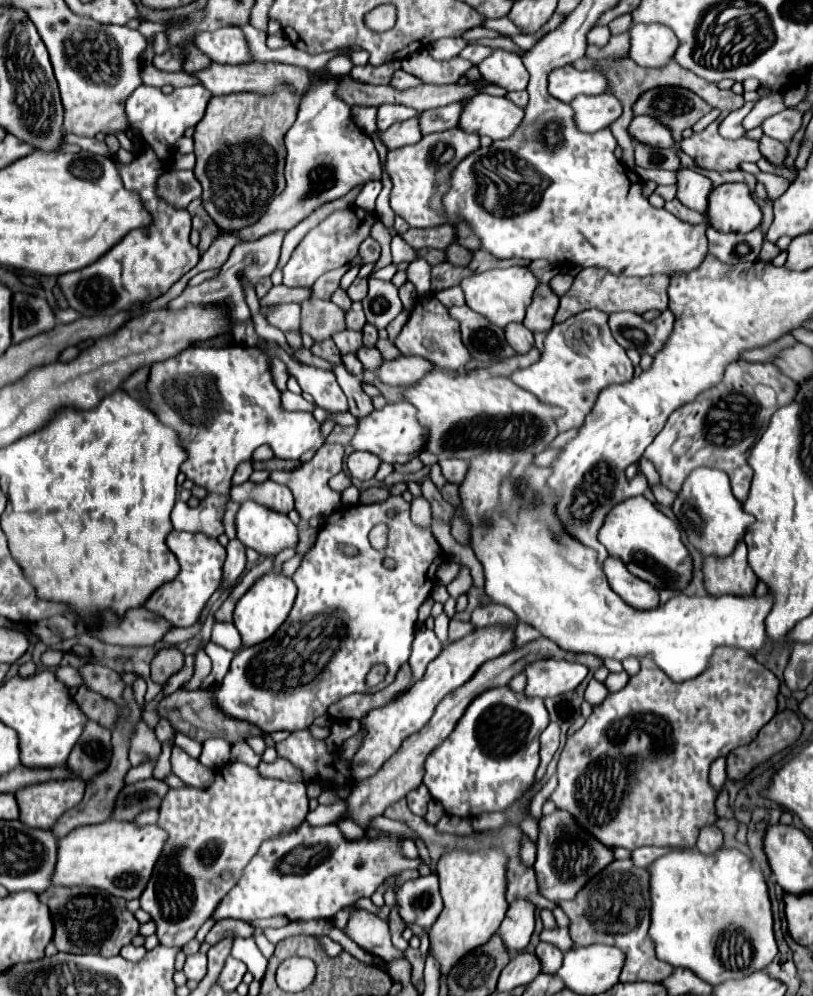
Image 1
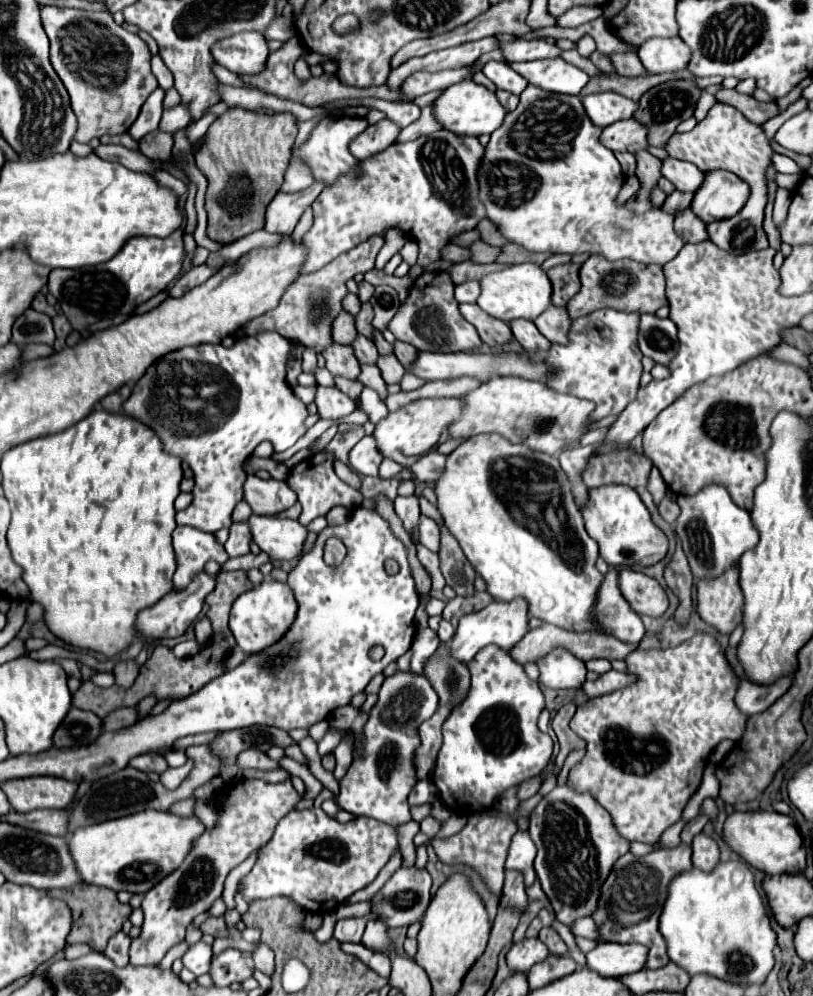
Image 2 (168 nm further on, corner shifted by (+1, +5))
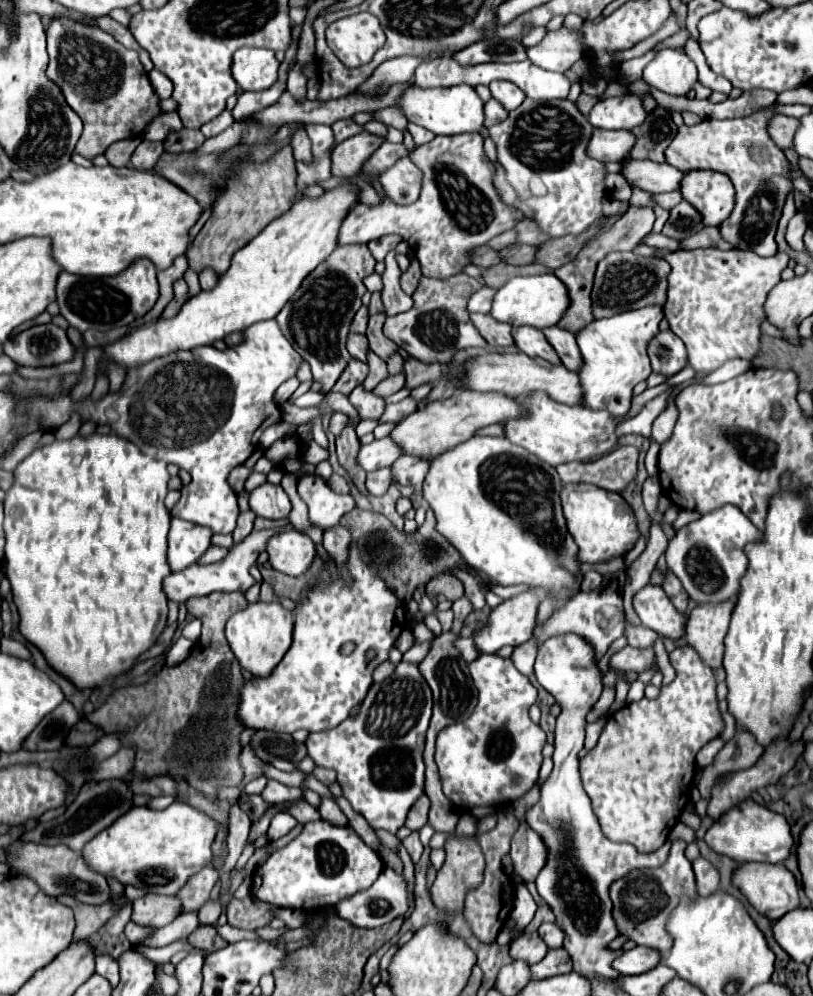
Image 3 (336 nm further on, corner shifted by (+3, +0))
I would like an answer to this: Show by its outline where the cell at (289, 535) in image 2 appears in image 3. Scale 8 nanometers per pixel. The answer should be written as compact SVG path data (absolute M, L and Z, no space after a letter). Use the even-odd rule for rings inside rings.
M295 528L283 530L273 534L267 540L267 554L269 554L269 564L289 576L299 576L303 574L315 556L315 544L309 536L297 532Z

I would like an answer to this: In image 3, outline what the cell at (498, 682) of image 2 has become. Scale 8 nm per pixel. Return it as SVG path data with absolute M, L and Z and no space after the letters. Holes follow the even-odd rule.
M481 654L469 664L469 672L473 684L479 692L479 702L475 712L465 720L451 724L439 732L435 762L439 766L441 784L445 796L459 810L471 810L477 806L493 806L493 804L509 804L521 798L525 792L533 788L539 778L539 768L543 762L541 750L545 746L545 732L531 722L529 708L537 702L537 688L523 676L511 658L501 658L499 654Z

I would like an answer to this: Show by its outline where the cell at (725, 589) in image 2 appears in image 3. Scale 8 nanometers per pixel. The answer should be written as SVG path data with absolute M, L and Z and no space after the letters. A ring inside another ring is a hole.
M735 600L721 604L697 604L687 622L687 642L693 646L703 662L711 668L719 668L723 660L723 638L729 628L729 618Z

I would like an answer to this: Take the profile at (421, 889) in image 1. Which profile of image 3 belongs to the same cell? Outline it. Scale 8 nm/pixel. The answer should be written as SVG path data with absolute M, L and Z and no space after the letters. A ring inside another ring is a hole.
M385 868L371 888L363 890L359 894L353 894L353 896L345 898L339 904L341 904L341 918L349 920L351 924L355 924L359 928L383 926L383 924L395 920L397 916L405 916L409 912L409 888L407 888L407 880L405 880L403 874L395 872L393 868Z

